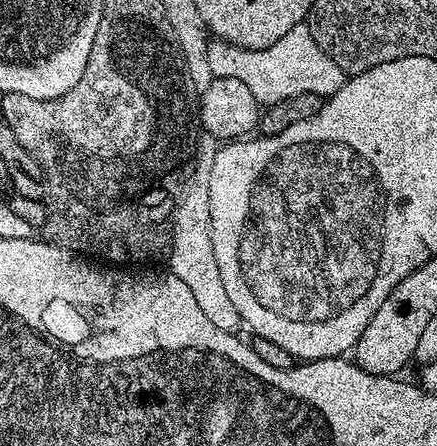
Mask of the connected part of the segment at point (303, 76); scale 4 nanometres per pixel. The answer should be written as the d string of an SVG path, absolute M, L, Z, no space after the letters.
M305 22L296 24L292 32L284 32L276 44L259 50L240 48L222 38L214 38L208 44L208 68L214 78L241 80L252 91L252 96L256 96L262 108L288 100L288 96L335 94L348 77L346 71L318 47L316 40L310 38Z

